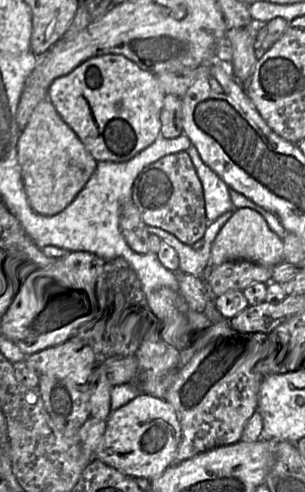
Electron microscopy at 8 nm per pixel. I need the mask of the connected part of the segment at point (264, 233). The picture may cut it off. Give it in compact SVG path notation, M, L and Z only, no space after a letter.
M250 208L235 209L212 244L210 264L219 266L227 261L246 260L264 266L284 261L284 243L268 226L265 219Z

